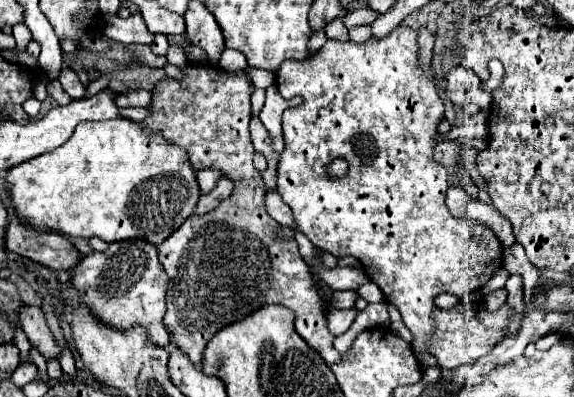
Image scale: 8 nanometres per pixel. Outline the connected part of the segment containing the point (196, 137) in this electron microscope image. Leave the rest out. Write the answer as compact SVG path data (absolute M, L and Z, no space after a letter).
M203 63L189 65L183 69L183 73L185 77L181 81L167 77L155 87L155 97L149 105L153 113L143 121L143 125L151 131L161 131L169 141L185 147L189 151L189 159L195 169L217 167L219 171L223 171L225 177L233 179L237 187L229 199L219 203L219 207L215 207L205 215L191 215L177 231L173 231L173 235L169 235L161 245L157 245L159 259L169 275L171 287L167 295L165 325L169 325L173 345L181 347L195 363L195 367L201 367L203 351L217 331L221 331L229 323L245 319L247 315L265 305L283 305L295 313L295 331L301 335L301 339L311 349L315 349L329 367L341 363L343 355L333 347L335 335L327 327L329 303L317 289L307 263L299 255L297 243L295 241L281 243L281 239L277 239L279 223L271 219L271 215L265 209L267 189L261 173L253 165L255 149L249 137L249 119L251 119L249 97L253 93L253 85L249 83L243 71L225 73L215 71L213 67L207 67Z

